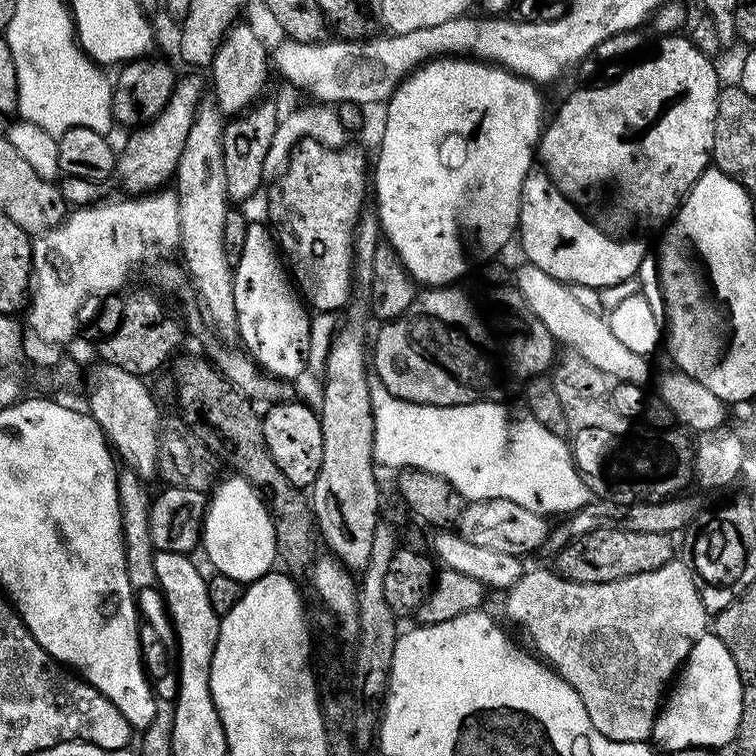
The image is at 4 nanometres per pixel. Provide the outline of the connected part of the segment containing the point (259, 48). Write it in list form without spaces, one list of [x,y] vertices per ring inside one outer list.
[[[237,22],[224,35],[210,65],[212,86],[216,90],[214,103],[221,113],[239,114],[247,112],[257,100],[265,95],[264,86],[270,72],[270,52],[264,49],[260,36],[245,22]]]

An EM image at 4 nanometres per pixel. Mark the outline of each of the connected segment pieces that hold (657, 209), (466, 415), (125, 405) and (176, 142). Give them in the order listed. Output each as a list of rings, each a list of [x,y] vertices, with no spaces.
[[[668,34],[663,37],[664,40],[660,44],[660,52],[653,54],[649,60],[644,60],[641,64],[636,64],[633,68],[628,68],[620,77],[609,79],[607,82],[597,83],[595,86],[580,86],[577,87],[577,92],[572,92],[560,104],[560,109],[556,112],[556,117],[547,121],[546,127],[540,133],[540,143],[534,149],[534,163],[532,169],[528,171],[528,177],[524,180],[524,185],[520,191],[520,223],[518,225],[518,240],[520,236],[520,244],[524,247],[523,259],[529,264],[538,266],[538,270],[542,270],[546,274],[550,274],[550,278],[561,280],[564,284],[578,287],[592,287],[597,290],[605,288],[606,286],[618,286],[618,282],[626,282],[633,279],[639,273],[640,265],[644,262],[644,257],[649,255],[650,248],[648,248],[648,235],[651,234],[655,228],[663,229],[665,225],[673,219],[674,213],[679,209],[683,199],[687,196],[689,190],[694,186],[694,182],[698,182],[698,178],[706,169],[712,164],[712,151],[714,150],[714,122],[718,114],[718,98],[720,97],[720,89],[722,81],[720,76],[716,73],[713,57],[702,54],[702,50],[698,50],[698,46],[694,46],[691,39],[684,34]]]
[[[379,382],[370,383],[370,402],[372,403],[372,422],[374,424],[374,442],[372,458],[377,465],[385,464],[392,470],[416,467],[429,471],[438,478],[445,479],[452,490],[463,498],[472,492],[472,424],[484,424],[484,484],[488,487],[487,499],[506,498],[534,510],[539,516],[555,518],[559,512],[571,514],[590,502],[588,487],[582,482],[572,453],[561,437],[550,434],[533,416],[521,414],[511,416],[500,402],[481,402],[478,404],[459,404],[458,406],[430,406],[400,400],[386,386]]]
[[[96,362],[92,368],[92,393],[88,396],[86,408],[104,431],[115,455],[123,463],[125,460],[128,463],[125,465],[143,480],[152,482],[158,476],[158,433],[162,419],[151,390],[144,384],[147,383],[141,377],[121,370],[119,366]]]
[[[190,72],[190,75],[179,77],[175,90],[171,92],[162,114],[155,117],[148,125],[135,129],[123,150],[117,155],[115,177],[119,178],[121,184],[133,195],[141,195],[145,192],[152,192],[160,187],[167,179],[175,175],[177,162],[180,161],[182,148],[185,146],[186,135],[190,126],[193,125],[193,118],[196,116],[196,109],[201,101],[202,80],[197,73]]]

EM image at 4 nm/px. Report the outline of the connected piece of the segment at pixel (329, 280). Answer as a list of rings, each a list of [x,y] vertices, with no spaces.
[[[302,139],[293,149],[285,172],[271,181],[269,188],[272,189],[267,189],[266,192],[269,204],[267,223],[276,237],[276,243],[299,295],[305,305],[317,313],[339,313],[339,308],[344,303],[349,303],[348,298],[352,294],[352,276],[354,280],[356,263],[356,224],[365,211],[364,199],[367,196],[369,199],[370,196],[370,160],[364,157],[360,148],[328,148],[317,141]]]

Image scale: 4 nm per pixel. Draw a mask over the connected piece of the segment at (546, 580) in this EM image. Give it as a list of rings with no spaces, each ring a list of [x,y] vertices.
[[[673,558],[646,574],[634,574],[630,578],[618,578],[614,582],[602,582],[601,584],[570,582],[566,578],[562,578],[551,567],[536,568],[533,572],[531,569],[525,571],[513,588],[507,589],[505,596],[508,596],[504,600],[505,614],[528,635],[529,642],[536,647],[538,654],[536,656],[551,665],[556,675],[561,676],[576,691],[578,698],[582,698],[582,706],[586,706],[586,714],[590,714],[590,722],[594,722],[594,730],[598,730],[598,734],[602,734],[614,742],[643,744],[651,737],[656,714],[662,707],[662,701],[665,699],[674,677],[680,672],[695,640],[705,633],[710,624],[710,616],[702,606],[702,598],[698,598],[698,590],[694,590],[694,578],[690,578],[690,570],[680,558]]]

